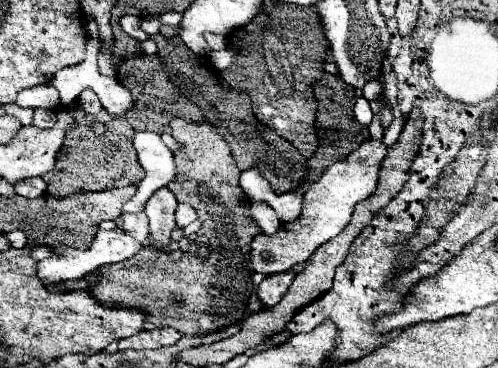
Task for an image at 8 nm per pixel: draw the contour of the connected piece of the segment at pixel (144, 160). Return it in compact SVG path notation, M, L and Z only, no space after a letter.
M134 133L134 149L138 151L138 159L146 175L140 181L136 195L124 205L124 213L142 211L150 195L156 189L166 187L176 175L174 155L164 145L158 133Z

